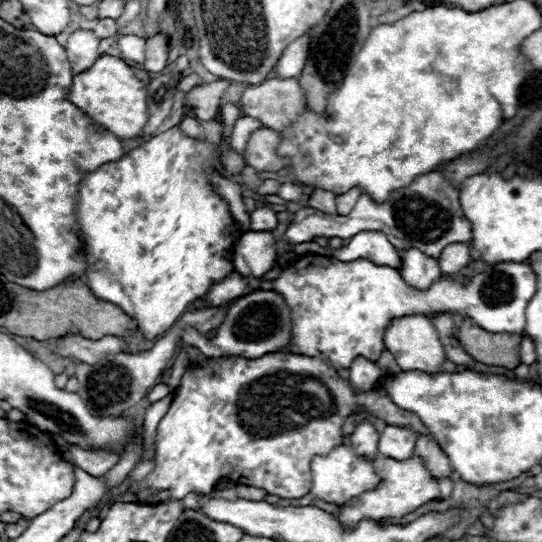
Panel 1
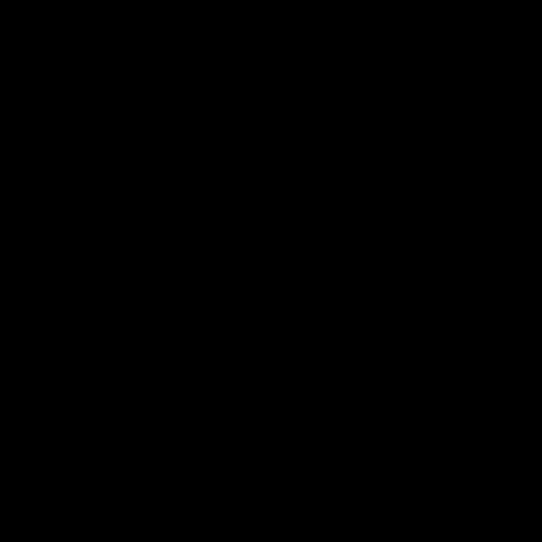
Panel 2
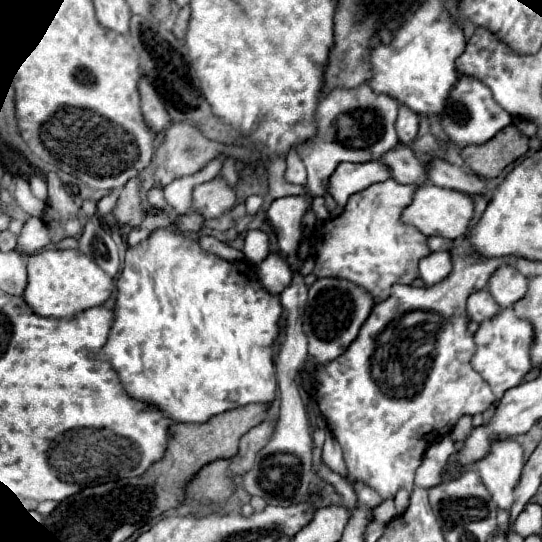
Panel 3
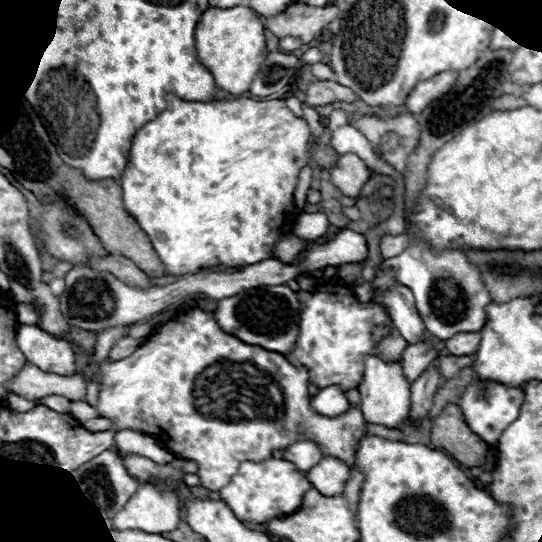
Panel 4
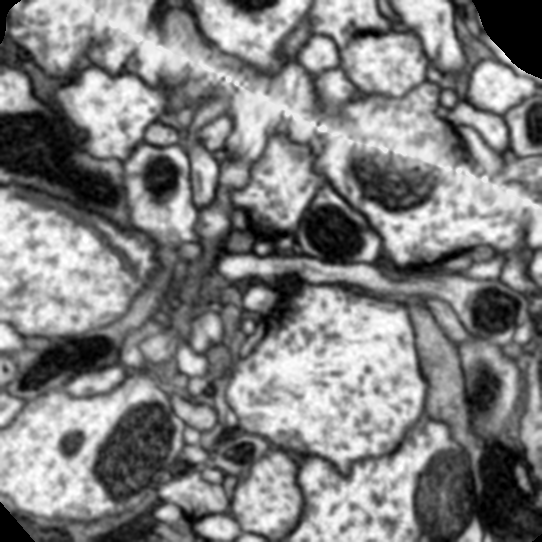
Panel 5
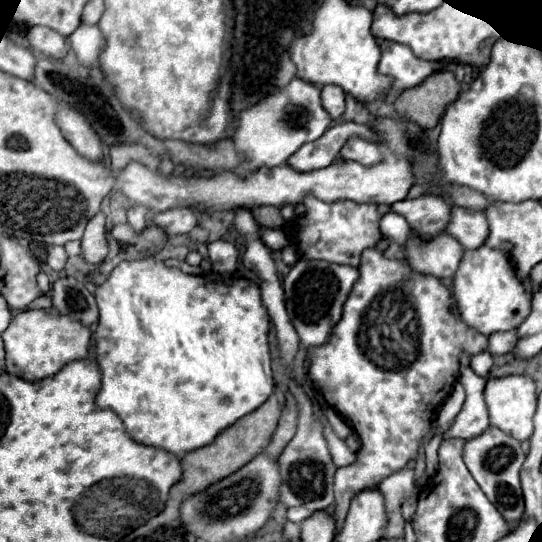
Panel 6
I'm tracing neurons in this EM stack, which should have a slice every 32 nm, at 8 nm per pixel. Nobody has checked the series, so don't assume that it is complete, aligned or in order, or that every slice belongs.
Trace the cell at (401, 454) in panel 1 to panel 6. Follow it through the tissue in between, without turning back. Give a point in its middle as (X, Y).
(470, 226)

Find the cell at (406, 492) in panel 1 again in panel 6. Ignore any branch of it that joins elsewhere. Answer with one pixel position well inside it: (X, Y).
(523, 230)

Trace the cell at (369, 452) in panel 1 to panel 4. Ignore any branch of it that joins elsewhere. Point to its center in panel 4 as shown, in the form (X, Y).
(305, 454)

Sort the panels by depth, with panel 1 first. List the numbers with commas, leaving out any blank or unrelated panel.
1, 3, 4, 5, 6

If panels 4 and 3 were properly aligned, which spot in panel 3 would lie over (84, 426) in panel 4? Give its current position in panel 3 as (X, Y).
(401, 513)

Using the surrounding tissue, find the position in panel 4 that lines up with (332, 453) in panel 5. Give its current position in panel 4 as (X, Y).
(188, 109)

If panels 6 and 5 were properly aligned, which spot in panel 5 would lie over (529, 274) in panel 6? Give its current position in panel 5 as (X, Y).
(383, 19)

